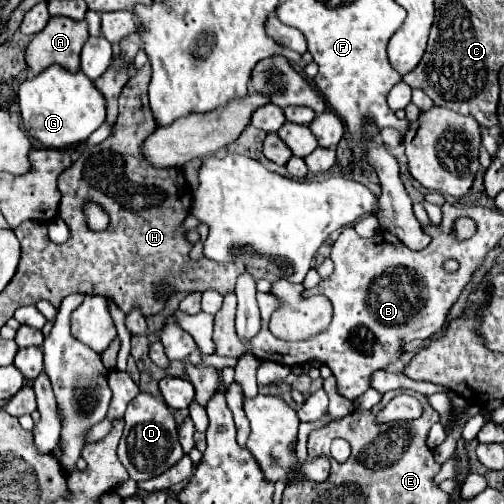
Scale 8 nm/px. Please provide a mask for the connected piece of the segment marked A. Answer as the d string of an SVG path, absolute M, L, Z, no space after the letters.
M55 16L47 26L37 32L25 52L25 62L33 74L43 72L45 68L59 64L69 72L79 70L79 54L89 38L87 22Z

